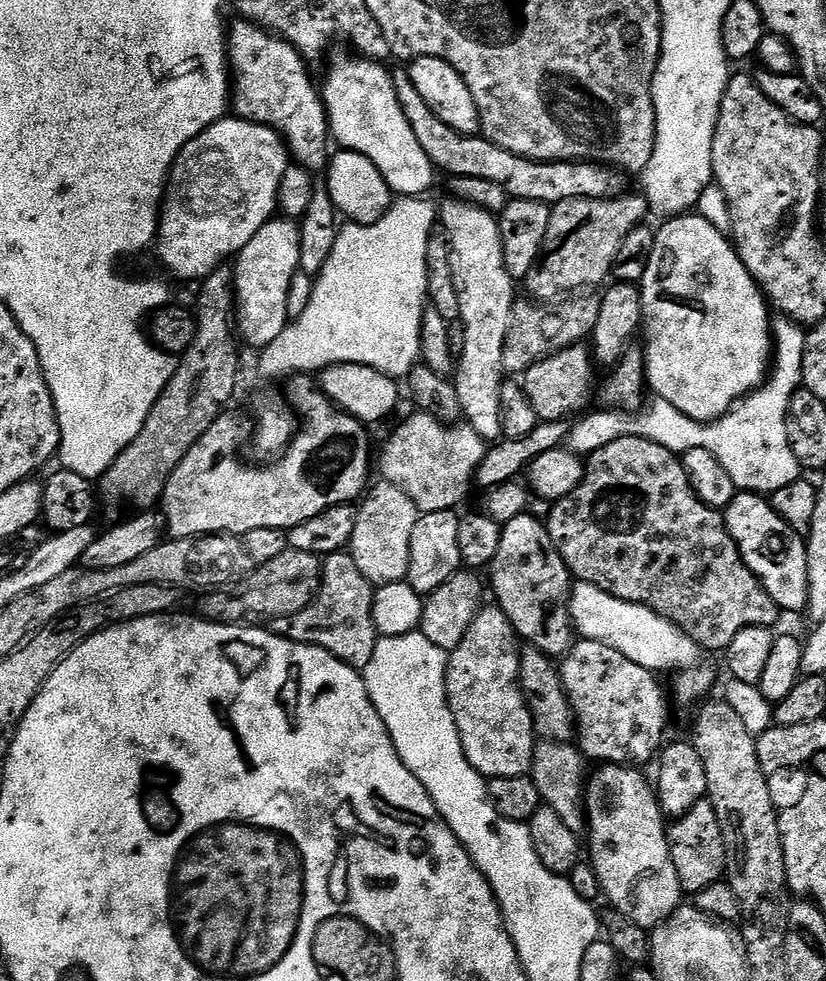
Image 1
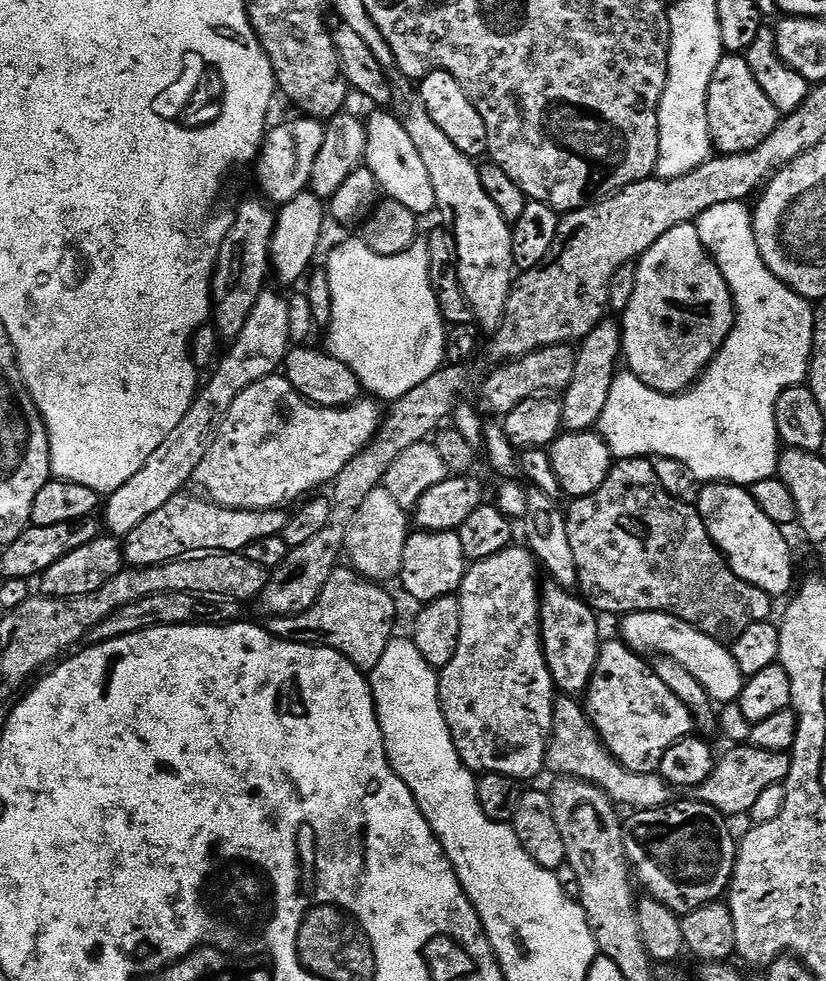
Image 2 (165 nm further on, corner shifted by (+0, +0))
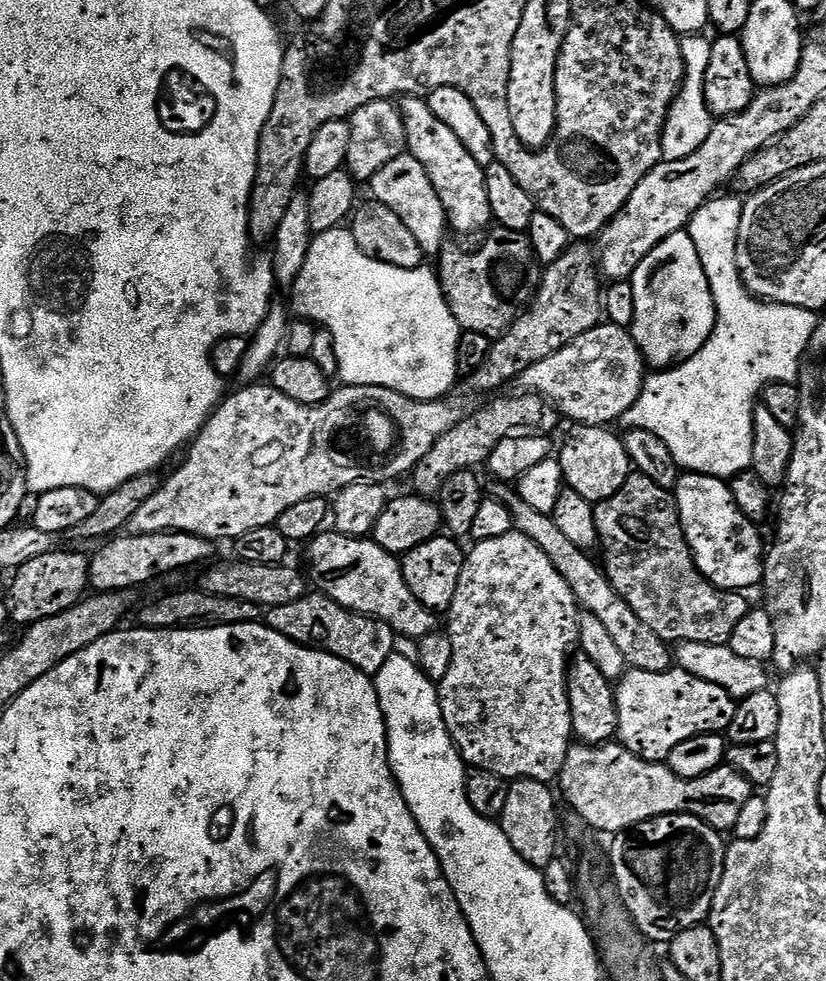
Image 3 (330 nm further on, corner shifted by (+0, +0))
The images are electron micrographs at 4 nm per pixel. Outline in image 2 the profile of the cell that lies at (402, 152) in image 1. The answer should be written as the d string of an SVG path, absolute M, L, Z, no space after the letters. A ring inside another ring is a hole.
M376 110L372 117L367 117L366 123L368 141L364 164L377 180L379 191L387 199L400 202L420 218L424 218L427 212L435 213L436 195L430 174L426 171L426 162L422 162L422 154L414 150L414 142L410 142L410 134L406 134L403 119L396 114L391 116L388 110Z

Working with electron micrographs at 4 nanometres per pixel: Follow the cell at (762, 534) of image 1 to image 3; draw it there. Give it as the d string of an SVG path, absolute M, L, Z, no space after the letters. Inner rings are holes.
M685 471L676 483L674 499L694 562L715 588L749 590L763 581L766 540L764 544L761 529L738 510L731 487L721 477Z

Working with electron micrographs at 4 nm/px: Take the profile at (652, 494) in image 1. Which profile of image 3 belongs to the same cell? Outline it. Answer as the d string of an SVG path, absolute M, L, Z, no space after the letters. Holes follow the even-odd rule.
M633 471L626 478L622 490L610 499L595 505L596 529L598 530L599 551L604 551L602 567L608 581L622 594L622 598L666 642L702 642L703 644L727 645L734 626L746 618L750 603L743 591L715 588L703 574L692 557L686 534L682 530L680 515L676 509L673 493L667 488L650 482L641 472Z

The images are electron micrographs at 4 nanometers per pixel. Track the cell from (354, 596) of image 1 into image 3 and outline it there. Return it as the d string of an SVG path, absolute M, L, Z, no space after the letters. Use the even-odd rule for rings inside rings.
M306 594L301 600L267 609L266 623L295 644L334 654L370 677L375 677L376 672L386 666L386 658L394 655L394 638L397 634L386 621L352 612L323 594Z

